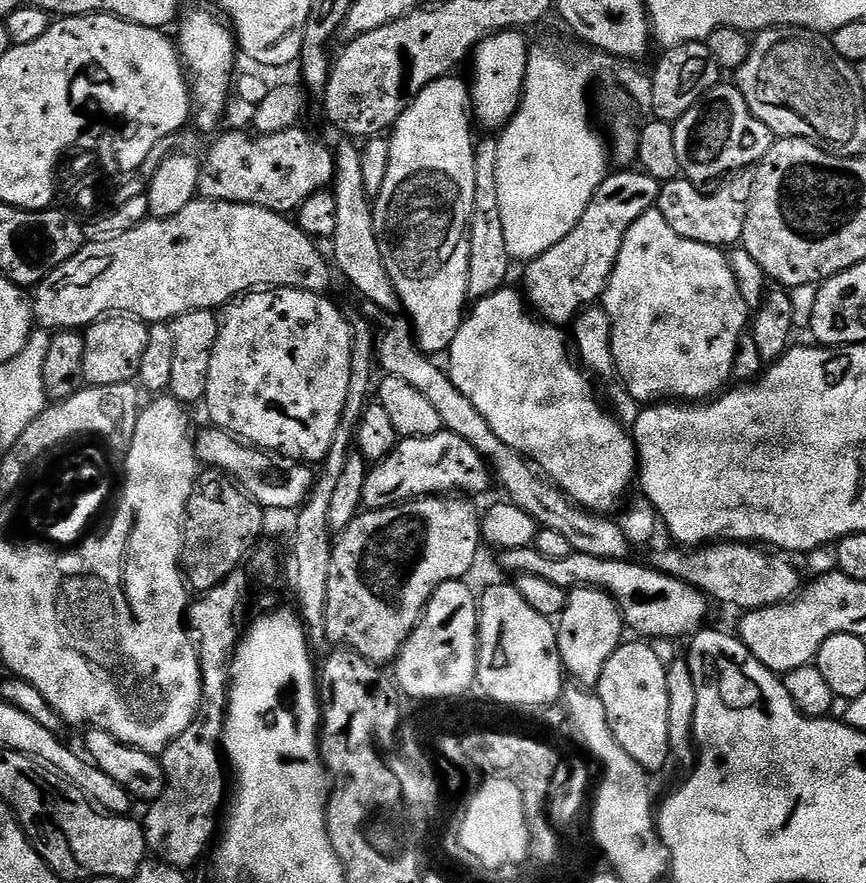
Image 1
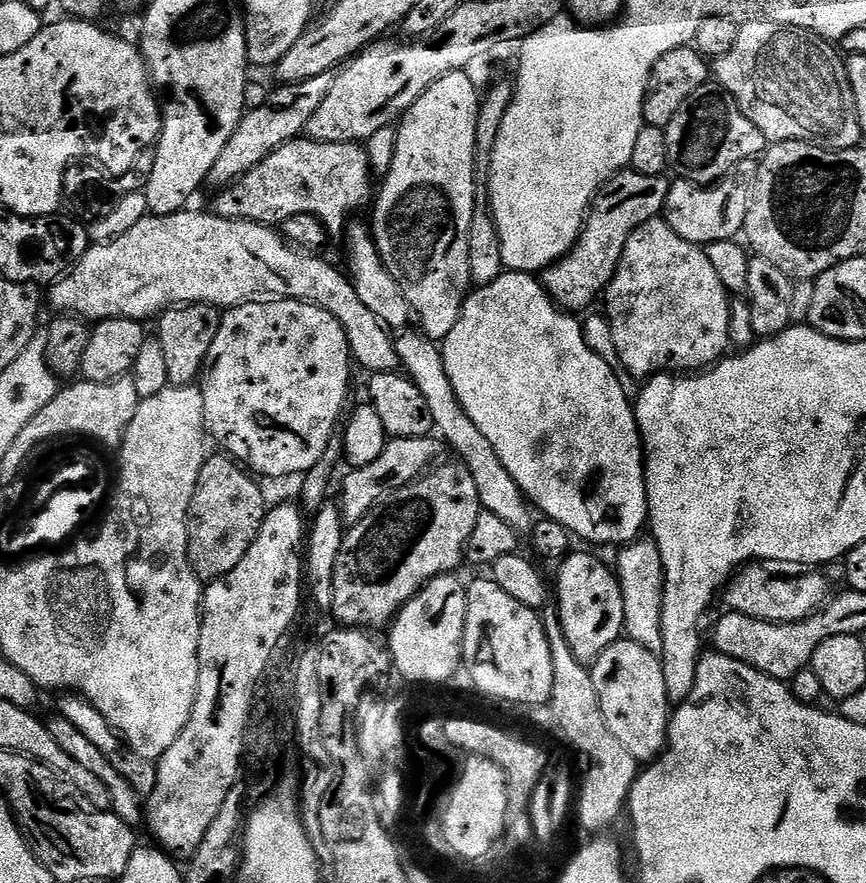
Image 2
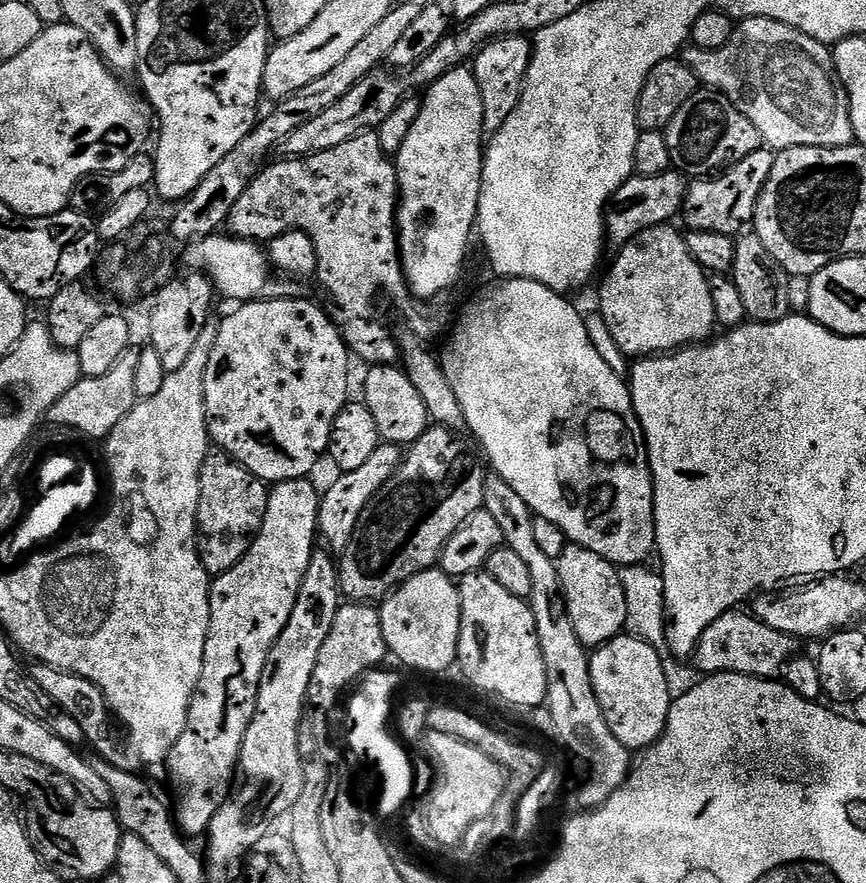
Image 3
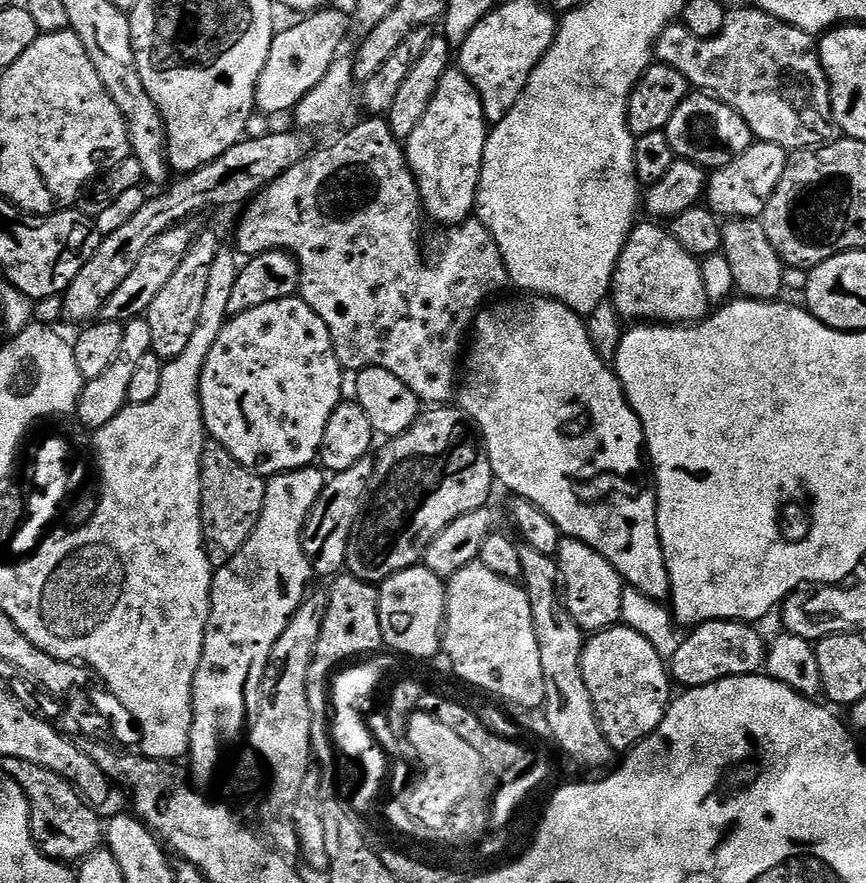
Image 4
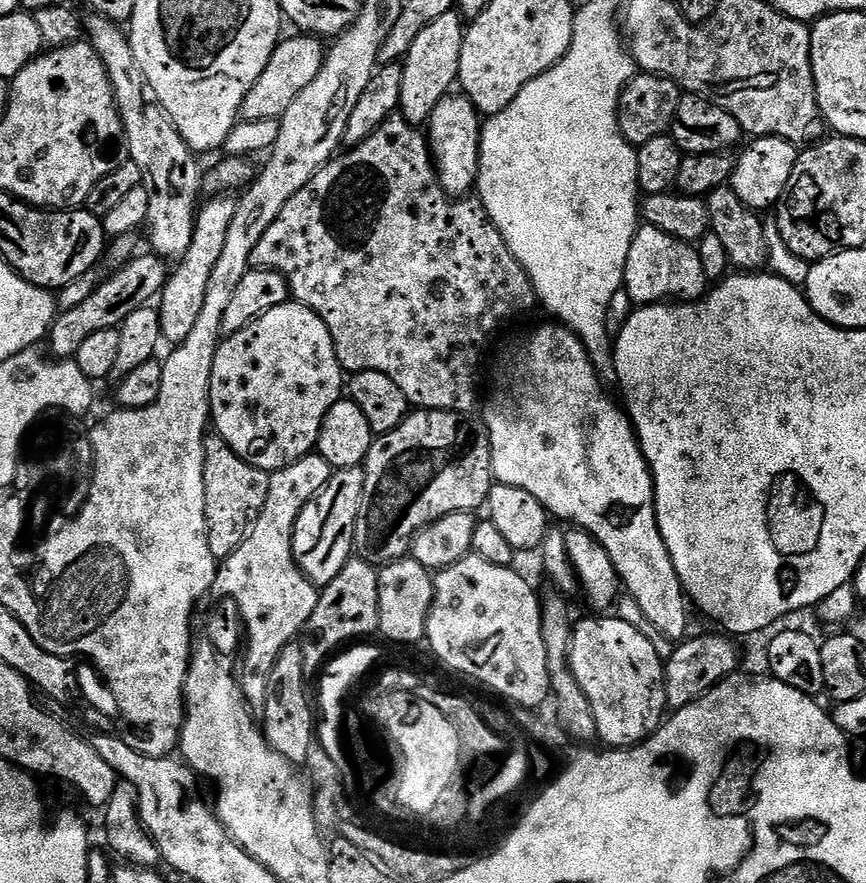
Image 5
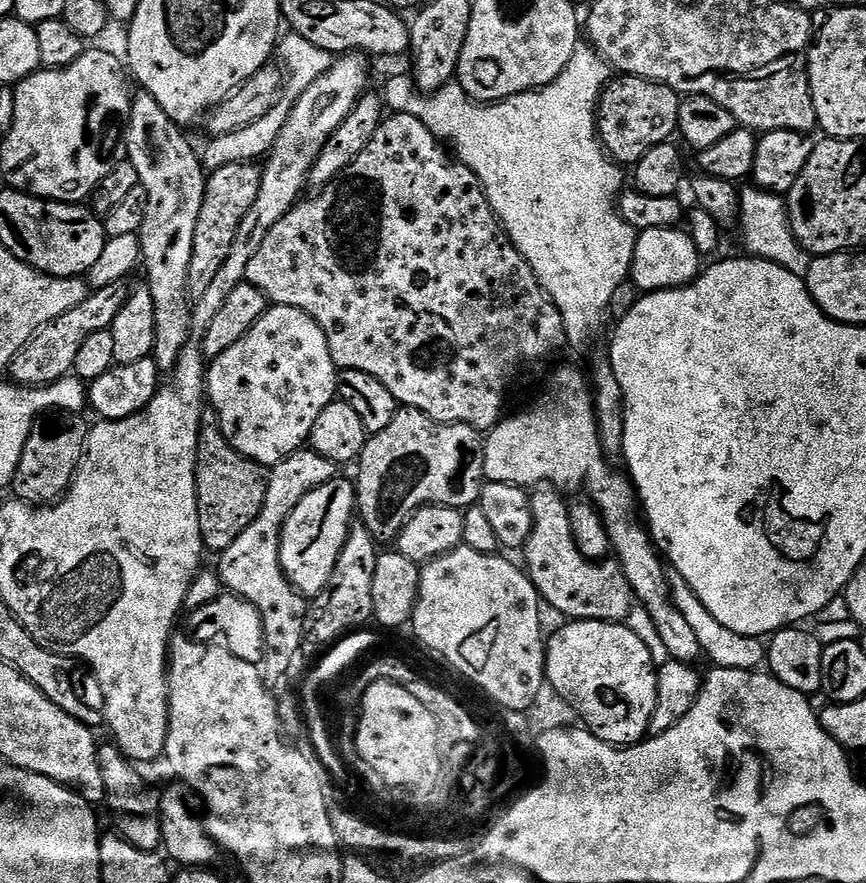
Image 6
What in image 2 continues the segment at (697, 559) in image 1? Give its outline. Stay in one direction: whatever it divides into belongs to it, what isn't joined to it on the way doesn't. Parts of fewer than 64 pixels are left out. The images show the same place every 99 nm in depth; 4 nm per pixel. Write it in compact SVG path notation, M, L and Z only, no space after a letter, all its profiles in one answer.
M761 560L745 564L723 589L723 607L729 612L775 624L793 624L805 620L807 616L819 612L830 596L828 580L820 572L823 571L819 567L794 562Z

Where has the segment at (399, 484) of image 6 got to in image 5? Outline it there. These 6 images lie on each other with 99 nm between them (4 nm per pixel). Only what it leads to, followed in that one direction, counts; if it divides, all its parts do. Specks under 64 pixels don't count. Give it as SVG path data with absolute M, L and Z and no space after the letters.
M438 408L409 411L399 426L379 433L373 439L368 457L364 459L364 489L362 506L358 510L354 552L359 559L377 566L403 560L412 551L412 540L426 526L438 522L446 514L475 513L488 503L494 483L492 447L487 427L479 419L462 412L445 412Z

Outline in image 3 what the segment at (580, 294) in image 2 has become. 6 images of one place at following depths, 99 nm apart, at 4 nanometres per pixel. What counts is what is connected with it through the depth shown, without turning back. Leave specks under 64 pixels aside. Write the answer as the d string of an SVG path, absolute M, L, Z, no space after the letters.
M669 170L657 176L633 175L613 195L606 209L604 226L606 240L613 249L619 250L647 228L657 228L677 219L684 202L684 193L688 191L689 181L681 173Z

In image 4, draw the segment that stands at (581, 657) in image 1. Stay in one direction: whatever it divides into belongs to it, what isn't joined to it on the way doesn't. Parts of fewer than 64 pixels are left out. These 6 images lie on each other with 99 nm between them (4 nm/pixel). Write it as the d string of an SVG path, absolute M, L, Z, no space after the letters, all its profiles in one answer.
M569 536L561 539L555 557L560 571L560 587L564 594L564 604L570 610L574 622L586 634L604 632L621 623L622 594L626 590L623 578L614 570L610 562L598 550L586 546L586 542Z

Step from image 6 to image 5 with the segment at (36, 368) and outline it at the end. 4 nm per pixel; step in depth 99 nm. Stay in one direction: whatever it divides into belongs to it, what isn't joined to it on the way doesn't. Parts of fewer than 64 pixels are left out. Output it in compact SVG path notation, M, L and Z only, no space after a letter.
M155 254L137 255L128 261L127 264L117 267L112 277L97 284L96 289L86 298L86 302L81 302L79 306L74 306L74 310L66 310L57 315L56 320L46 337L46 344L52 347L51 355L56 358L75 357L78 346L86 342L98 330L110 330L119 328L120 324L134 310L142 310L149 307L164 291L164 284L170 275L170 268L161 257Z

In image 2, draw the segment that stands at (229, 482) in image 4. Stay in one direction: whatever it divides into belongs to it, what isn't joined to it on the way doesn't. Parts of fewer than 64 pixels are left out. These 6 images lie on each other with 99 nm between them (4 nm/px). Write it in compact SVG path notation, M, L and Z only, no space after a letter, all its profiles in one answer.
M219 455L205 459L188 511L188 561L202 582L230 574L230 570L246 558L246 550L250 550L258 538L270 511L270 504L264 501L264 492L260 489L261 481L231 456Z

